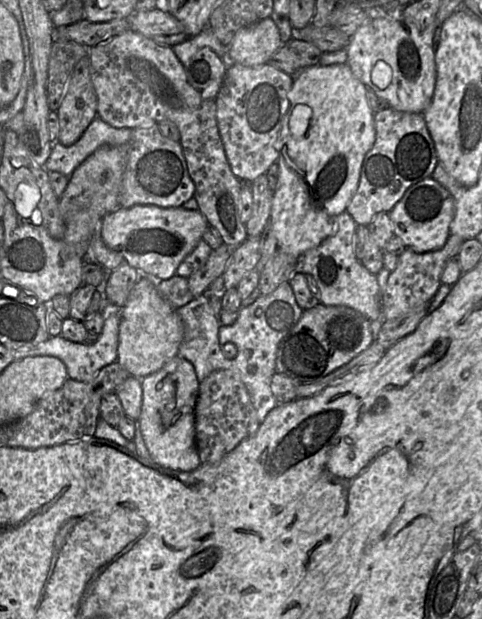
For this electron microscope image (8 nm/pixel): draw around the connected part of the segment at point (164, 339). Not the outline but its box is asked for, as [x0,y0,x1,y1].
[117,274,184,379]

